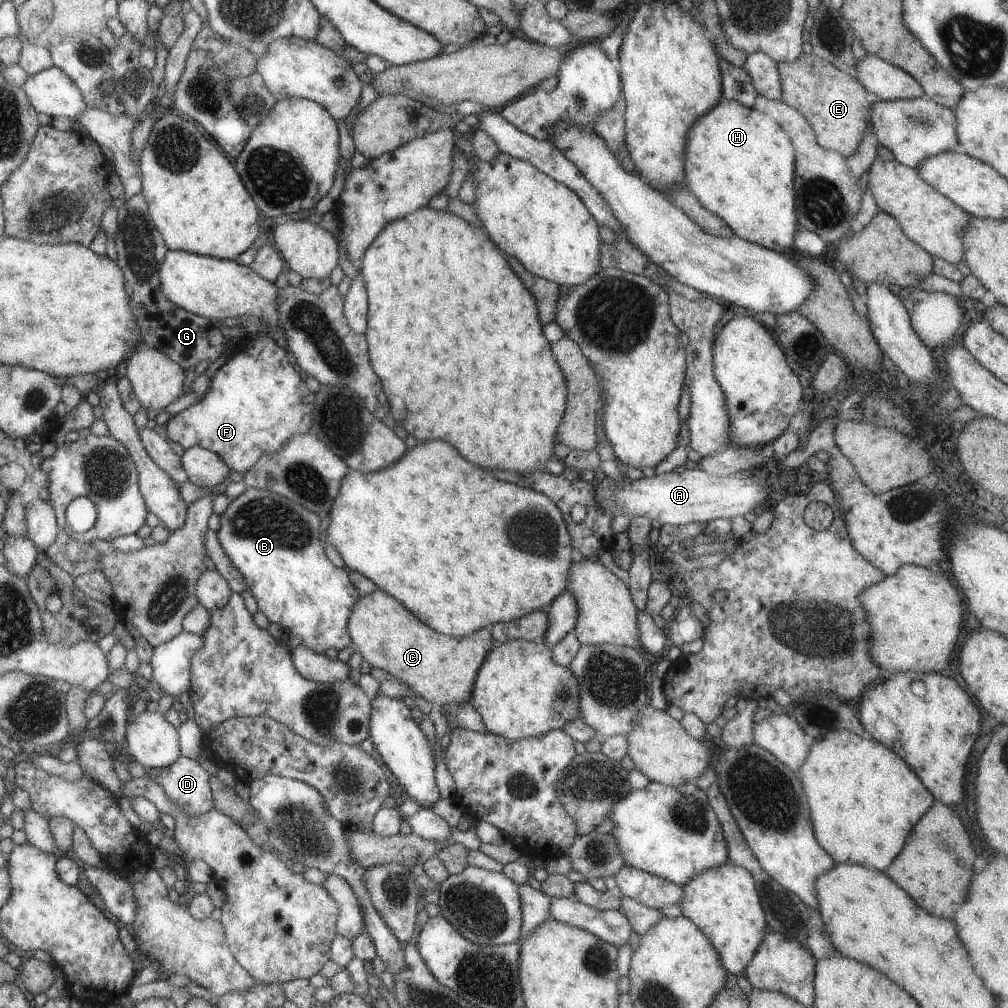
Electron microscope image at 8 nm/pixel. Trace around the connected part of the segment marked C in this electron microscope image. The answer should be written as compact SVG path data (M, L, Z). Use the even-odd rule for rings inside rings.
M382 589L361 594L351 609L346 622L346 631L352 640L352 646L369 666L382 668L401 683L405 683L415 694L423 697L432 705L442 706L449 702L459 702L461 705L470 699L473 681L477 671L484 661L485 655L494 647L493 637L485 628L477 629L471 636L453 638L425 626L414 614L411 614L398 600L389 596Z

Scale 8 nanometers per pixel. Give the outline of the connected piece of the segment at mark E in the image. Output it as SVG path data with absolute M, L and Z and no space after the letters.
M801 52L793 62L776 63L776 67L781 85L780 100L805 117L816 143L821 148L838 152L842 157L856 151L865 127L871 127L870 105L865 99L867 91L861 83L812 52L805 55Z

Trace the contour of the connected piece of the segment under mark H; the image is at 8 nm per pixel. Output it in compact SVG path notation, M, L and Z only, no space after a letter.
M723 96L686 132L684 184L691 194L739 238L781 254L793 249L793 235L799 228L794 212L793 167L794 152L787 133L770 116Z

